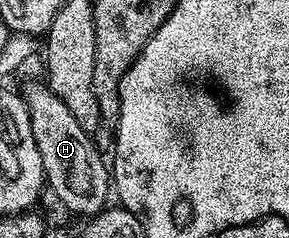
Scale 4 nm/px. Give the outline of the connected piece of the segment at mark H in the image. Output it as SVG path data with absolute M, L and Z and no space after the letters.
M43 81L30 83L22 97L28 108L38 156L42 156L47 189L52 189L57 200L72 214L95 216L101 213L109 205L110 170L106 158L104 162L99 148L92 143L93 135L85 132L82 124L74 120L70 108L66 108Z

